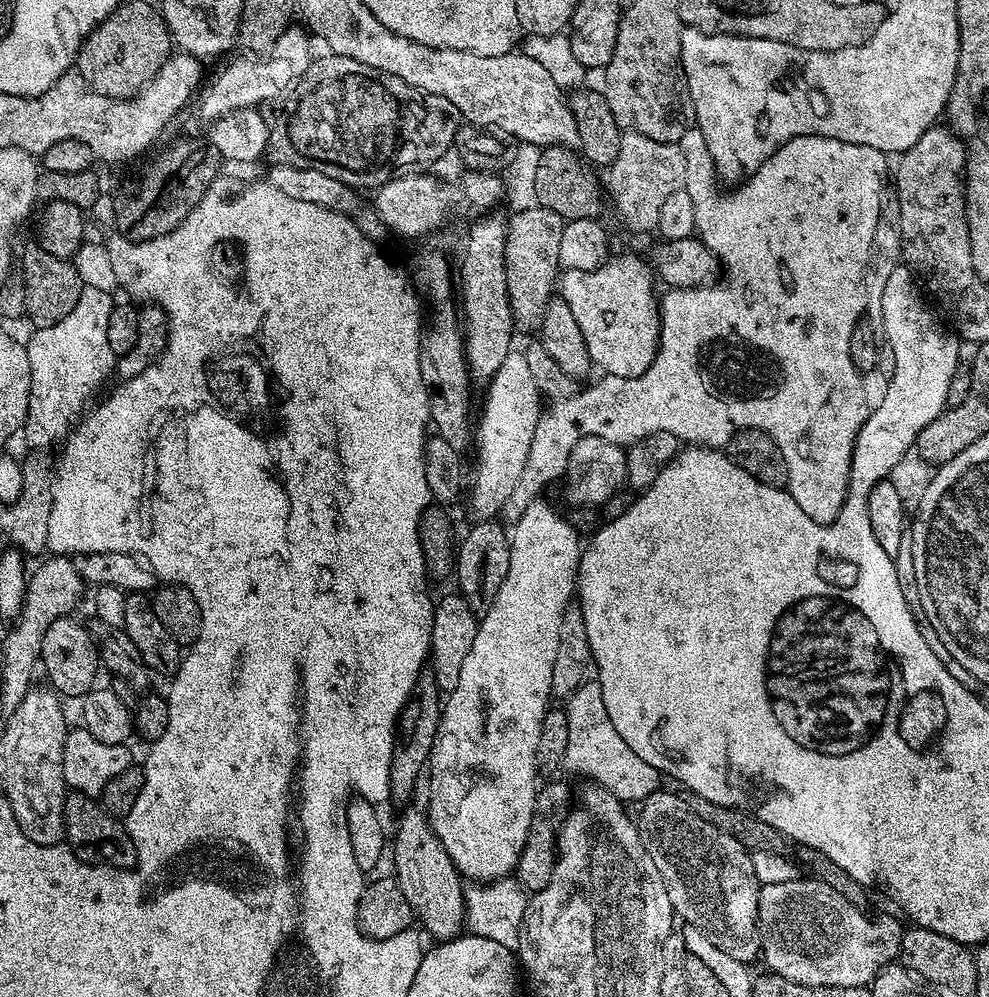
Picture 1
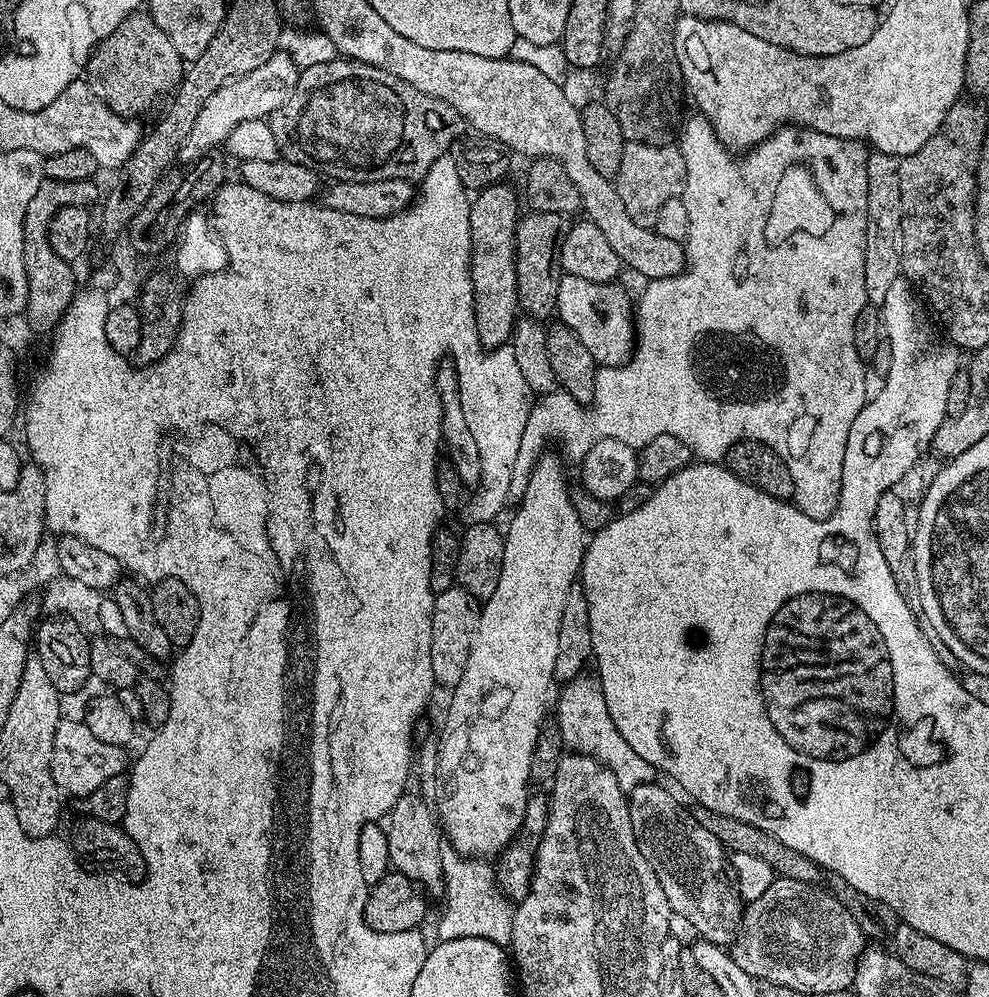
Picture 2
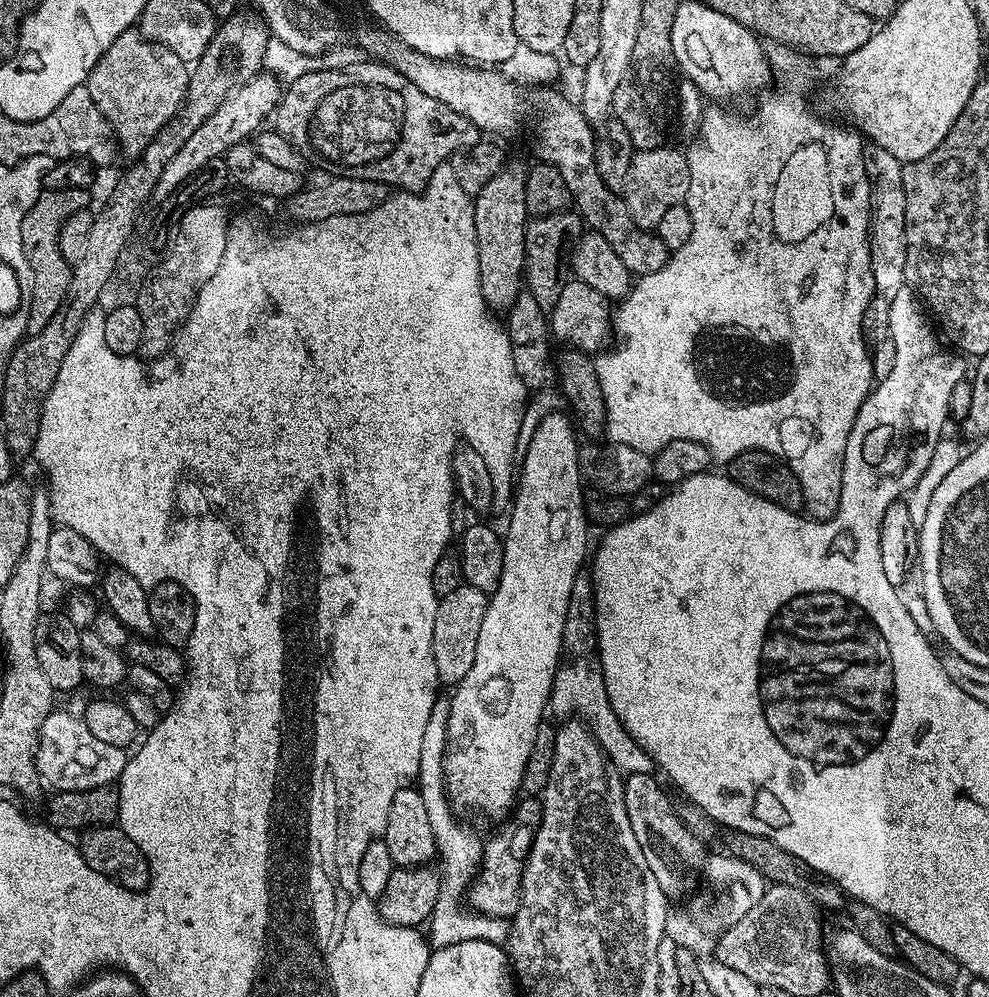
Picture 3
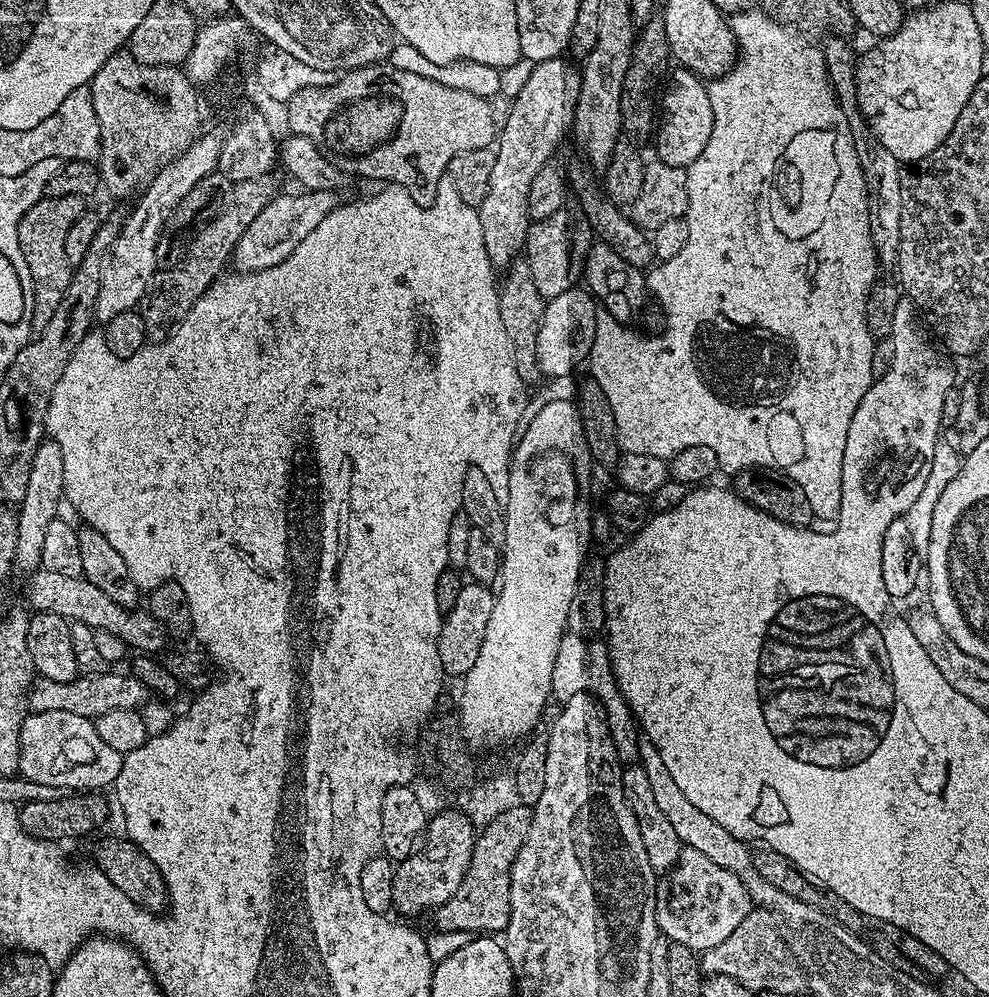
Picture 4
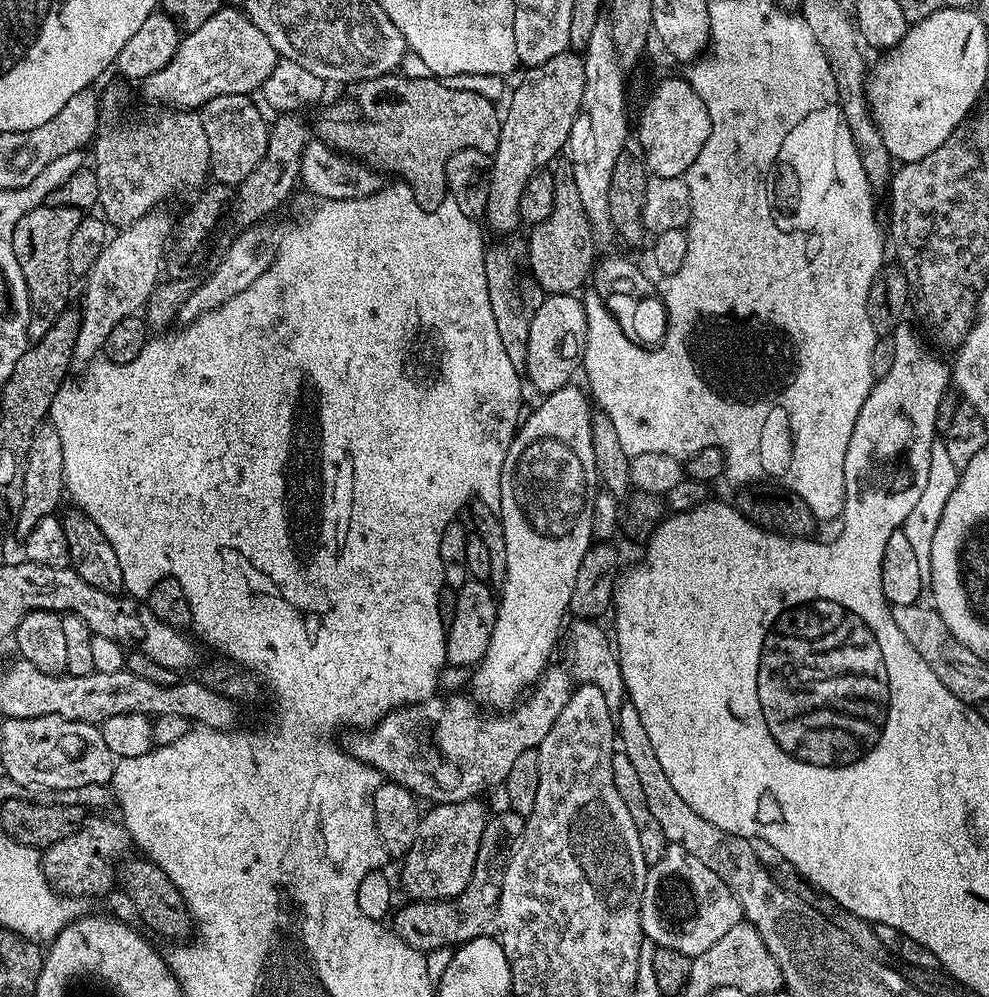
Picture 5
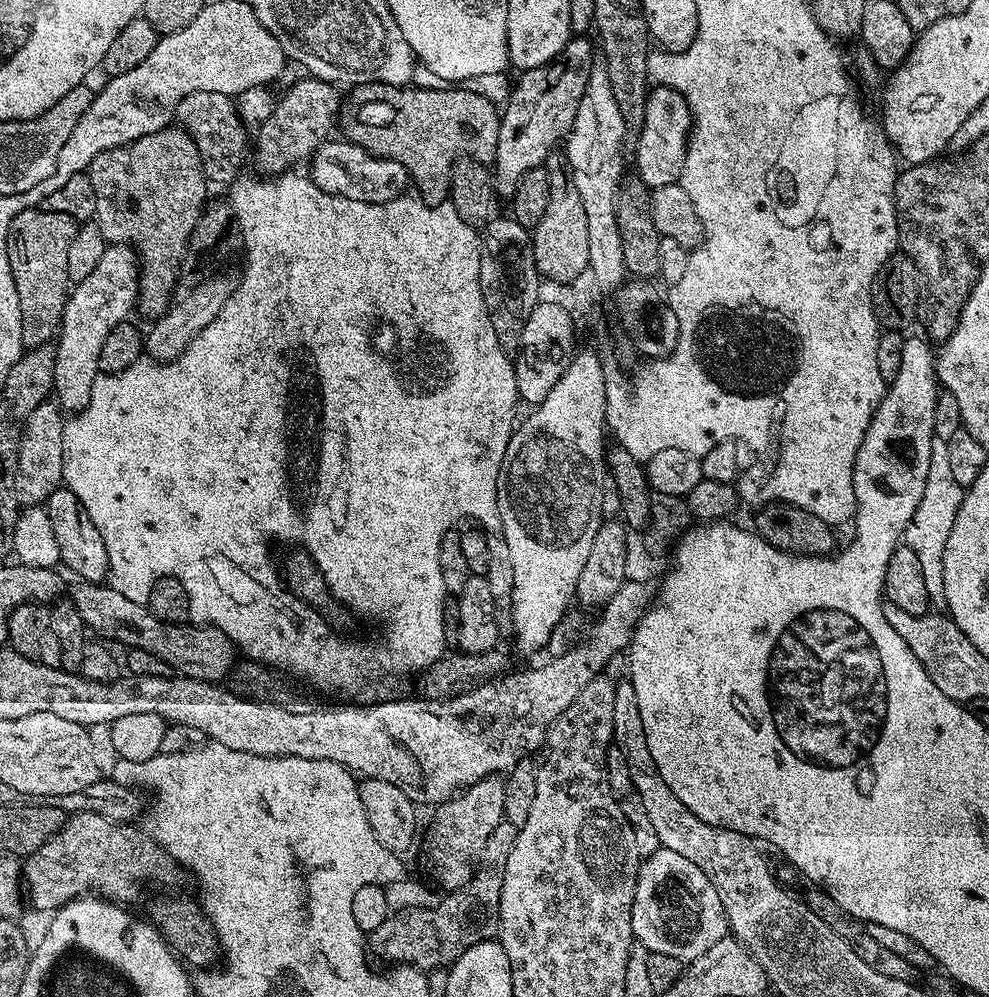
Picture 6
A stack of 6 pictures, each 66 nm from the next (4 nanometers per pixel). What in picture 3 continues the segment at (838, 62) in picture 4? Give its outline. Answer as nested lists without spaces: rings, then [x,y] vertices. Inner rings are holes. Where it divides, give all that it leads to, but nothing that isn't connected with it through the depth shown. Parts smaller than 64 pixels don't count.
[[[871,142],[865,143],[862,150],[862,170],[866,170],[870,184],[870,210],[867,220],[867,246],[870,250],[871,278],[880,292],[890,292],[903,285],[905,276],[905,191],[902,188],[902,170],[904,164],[894,154],[882,150],[882,146]]]

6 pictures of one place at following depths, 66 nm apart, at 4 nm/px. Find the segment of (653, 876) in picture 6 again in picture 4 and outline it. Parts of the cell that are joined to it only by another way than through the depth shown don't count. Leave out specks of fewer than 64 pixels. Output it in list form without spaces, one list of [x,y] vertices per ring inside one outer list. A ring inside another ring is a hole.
[[[687,846],[681,847],[680,855],[668,876],[656,885],[656,926],[663,939],[686,946],[697,954],[709,952],[718,942],[723,942],[742,926],[742,922],[754,911],[752,895],[746,890],[744,881],[738,879],[730,870],[722,870],[718,862],[710,862],[706,854],[698,854],[698,850]]]

